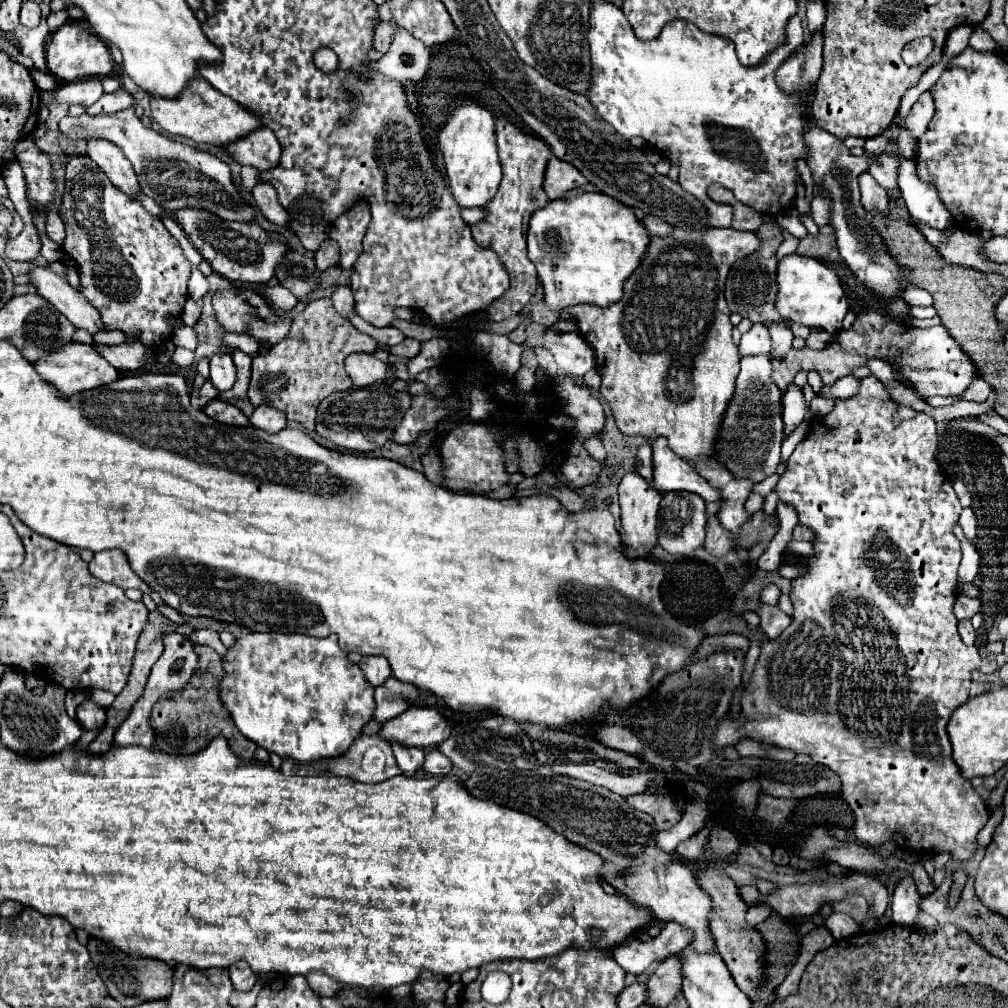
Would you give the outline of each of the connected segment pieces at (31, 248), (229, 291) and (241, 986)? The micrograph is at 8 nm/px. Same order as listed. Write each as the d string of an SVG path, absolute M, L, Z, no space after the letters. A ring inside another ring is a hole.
M24 221L24 231L10 239L6 245L6 255L14 261L34 261L42 249L42 241L34 221Z
M230 283L226 289L218 289L212 297L212 307L216 313L218 323L228 331L228 333L246 333L250 337L254 337L258 343L268 343L268 345L276 345L280 343L284 337L288 337L290 333L290 325L296 317L296 313L300 313L304 309L302 303L298 303L294 309L290 309L284 317L278 315L272 305L260 295L256 293L252 287L244 287L244 285L236 285Z
M238 961L230 967L230 979L236 991L250 991L258 981L258 975L252 973L252 969L244 961Z

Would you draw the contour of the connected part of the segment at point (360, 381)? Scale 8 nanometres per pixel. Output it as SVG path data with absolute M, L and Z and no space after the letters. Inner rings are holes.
M354 353L346 357L346 371L356 387L380 383L386 379L388 365L368 353Z

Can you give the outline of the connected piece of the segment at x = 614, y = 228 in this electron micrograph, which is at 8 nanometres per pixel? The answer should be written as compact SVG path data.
M580 193L568 199L550 201L544 209L538 209L530 219L528 229L528 257L536 265L538 279L544 287L544 303L552 311L572 307L576 303L592 303L598 307L608 307L614 301L620 301L624 295L626 279L640 267L644 253L648 251L650 233L646 225L634 215L634 211L608 197L606 193Z

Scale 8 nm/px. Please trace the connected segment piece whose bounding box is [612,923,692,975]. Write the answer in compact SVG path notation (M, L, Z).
M666 923L656 939L630 939L612 949L616 963L632 975L644 973L652 963L660 963L676 951L682 951L692 941L692 933L678 923Z

